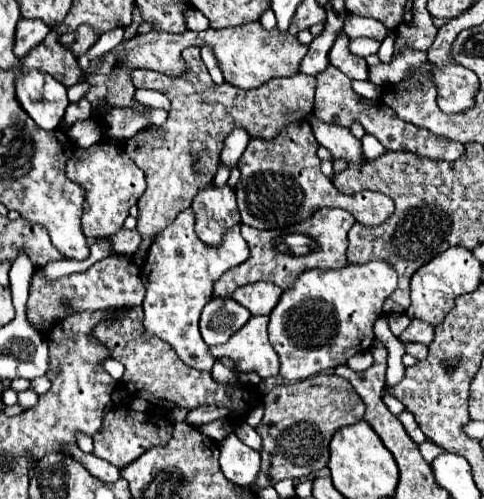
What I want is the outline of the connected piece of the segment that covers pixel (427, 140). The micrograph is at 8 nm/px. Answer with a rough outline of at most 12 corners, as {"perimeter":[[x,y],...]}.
{"perimeter":[[328,66],[316,76],[314,116],[358,120],[386,150],[454,162],[462,144],[400,120],[390,106],[358,98]]}

